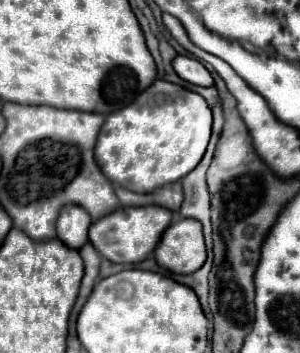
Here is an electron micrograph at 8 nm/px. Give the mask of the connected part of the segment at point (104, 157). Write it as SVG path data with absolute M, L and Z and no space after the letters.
M156 79L134 103L112 111L96 141L96 163L112 181L136 193L150 193L160 185L188 175L202 159L212 135L212 111L202 95Z

